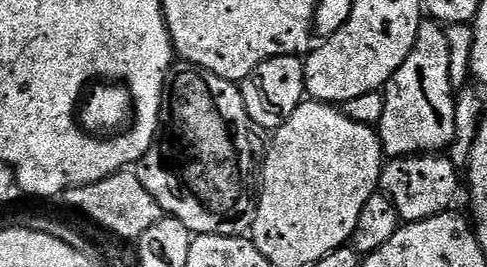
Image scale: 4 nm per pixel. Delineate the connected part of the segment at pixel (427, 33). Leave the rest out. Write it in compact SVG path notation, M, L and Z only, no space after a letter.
M433 19L423 20L414 50L392 75L384 90L384 115L376 126L387 158L441 154L453 146L456 131L456 90L449 81L449 45L446 29Z

